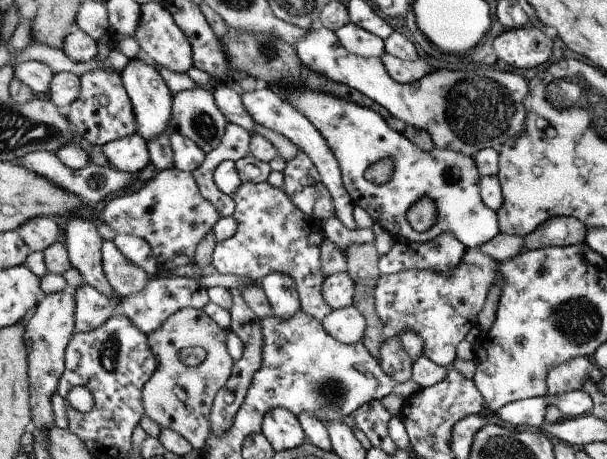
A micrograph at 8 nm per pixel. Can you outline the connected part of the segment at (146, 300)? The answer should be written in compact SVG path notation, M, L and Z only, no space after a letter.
M158 274L149 278L149 283L145 285L143 291L120 298L119 313L125 314L127 319L132 320L133 325L143 335L149 335L155 329L159 329L173 313L177 313L180 309L195 308L202 310L209 302L208 289L205 289L195 278L166 277Z

